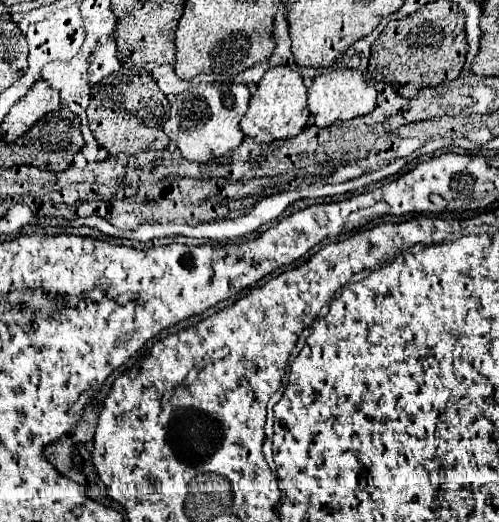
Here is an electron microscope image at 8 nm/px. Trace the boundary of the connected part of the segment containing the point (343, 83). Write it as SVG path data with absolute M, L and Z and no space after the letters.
M334 69L330 73L318 75L308 89L308 111L314 117L316 127L328 127L334 121L348 121L360 115L372 113L376 107L376 89L370 85L360 71Z

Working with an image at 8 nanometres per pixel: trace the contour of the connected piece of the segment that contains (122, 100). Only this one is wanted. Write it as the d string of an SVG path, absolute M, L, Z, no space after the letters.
M142 69L136 75L110 75L92 89L88 105L88 127L92 129L98 145L112 157L116 157L116 153L136 155L142 151L166 149L166 143L170 141L162 131L166 115L170 115L170 103L166 95L158 89L152 75Z

